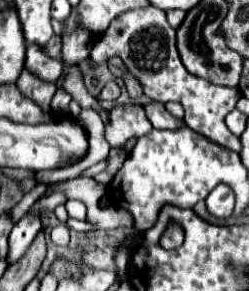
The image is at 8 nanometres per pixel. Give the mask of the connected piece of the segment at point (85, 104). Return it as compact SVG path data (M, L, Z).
M67 66L65 74L63 74L63 88L73 96L73 100L81 106L81 108L95 108L103 122L107 120L107 112L97 104L97 100L87 92L85 84L83 84L83 72L79 66Z

